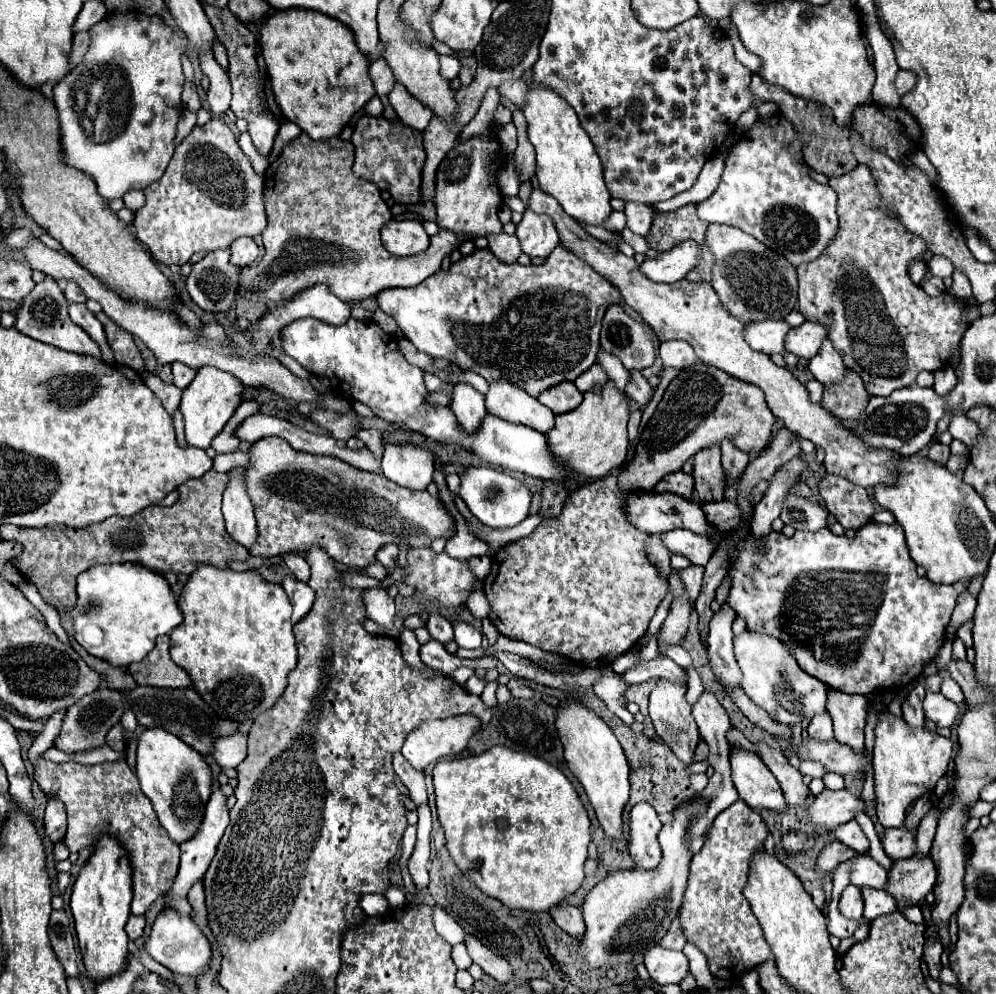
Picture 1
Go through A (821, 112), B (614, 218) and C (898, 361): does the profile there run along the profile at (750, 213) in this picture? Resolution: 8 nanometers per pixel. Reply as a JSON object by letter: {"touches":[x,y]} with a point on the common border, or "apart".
{"A":{"touches":[799,136]},"B":"apart","C":{"touches":[837,229]}}

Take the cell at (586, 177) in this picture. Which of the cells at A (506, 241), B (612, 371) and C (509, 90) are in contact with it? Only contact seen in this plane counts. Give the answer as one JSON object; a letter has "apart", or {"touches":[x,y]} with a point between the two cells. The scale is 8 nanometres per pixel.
{"A":"apart","B":"apart","C":{"touches":[526,94]}}

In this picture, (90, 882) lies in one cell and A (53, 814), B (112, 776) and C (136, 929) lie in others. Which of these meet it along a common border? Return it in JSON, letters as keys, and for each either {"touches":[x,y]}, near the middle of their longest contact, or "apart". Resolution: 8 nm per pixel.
{"A":"apart","B":{"touches":[129,863]},"C":{"touches":[125,929]}}

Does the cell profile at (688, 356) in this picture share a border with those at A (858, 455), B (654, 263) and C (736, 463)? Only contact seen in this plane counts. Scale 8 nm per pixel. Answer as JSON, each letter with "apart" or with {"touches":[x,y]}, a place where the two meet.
{"A":{"touches":[687,342]},"B":"apart","C":"apart"}

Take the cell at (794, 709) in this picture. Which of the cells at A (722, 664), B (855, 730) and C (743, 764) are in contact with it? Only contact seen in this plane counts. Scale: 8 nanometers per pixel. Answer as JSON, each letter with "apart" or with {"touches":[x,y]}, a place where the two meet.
{"A":{"touches":[737,663]},"B":{"touches":[827,700]},"C":"apart"}

